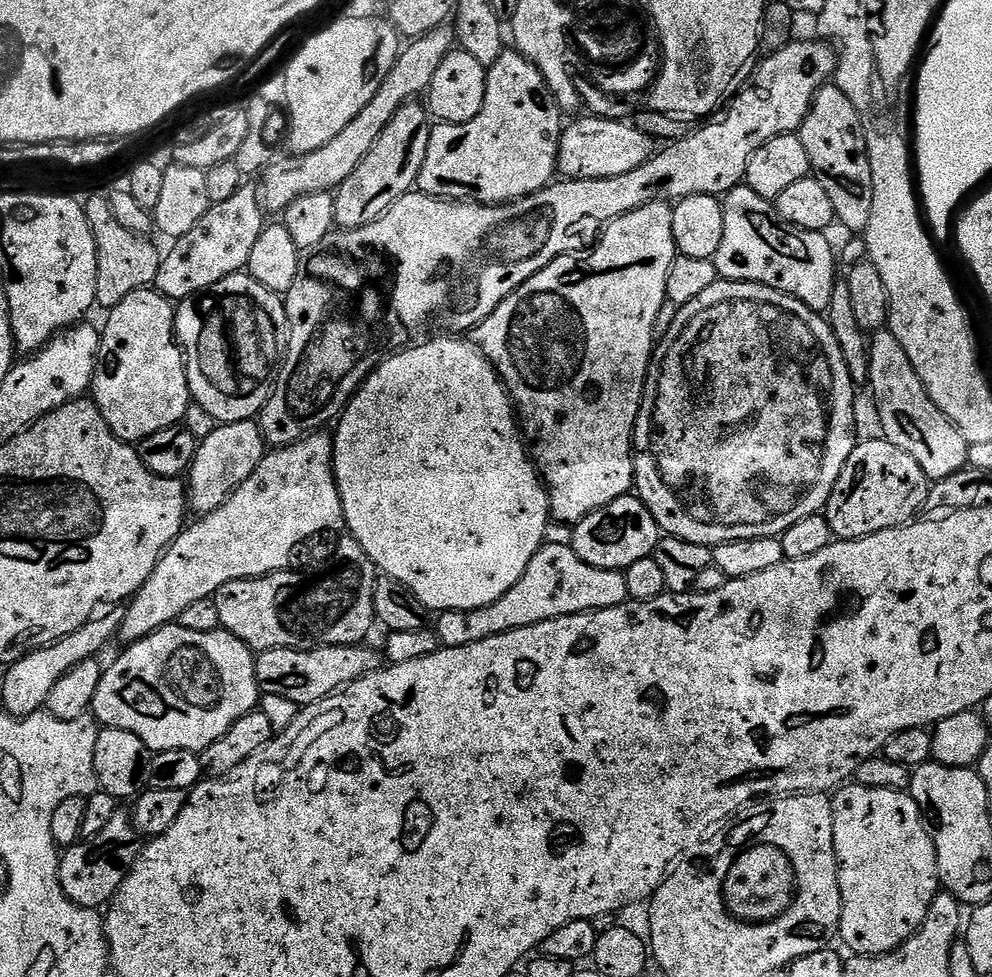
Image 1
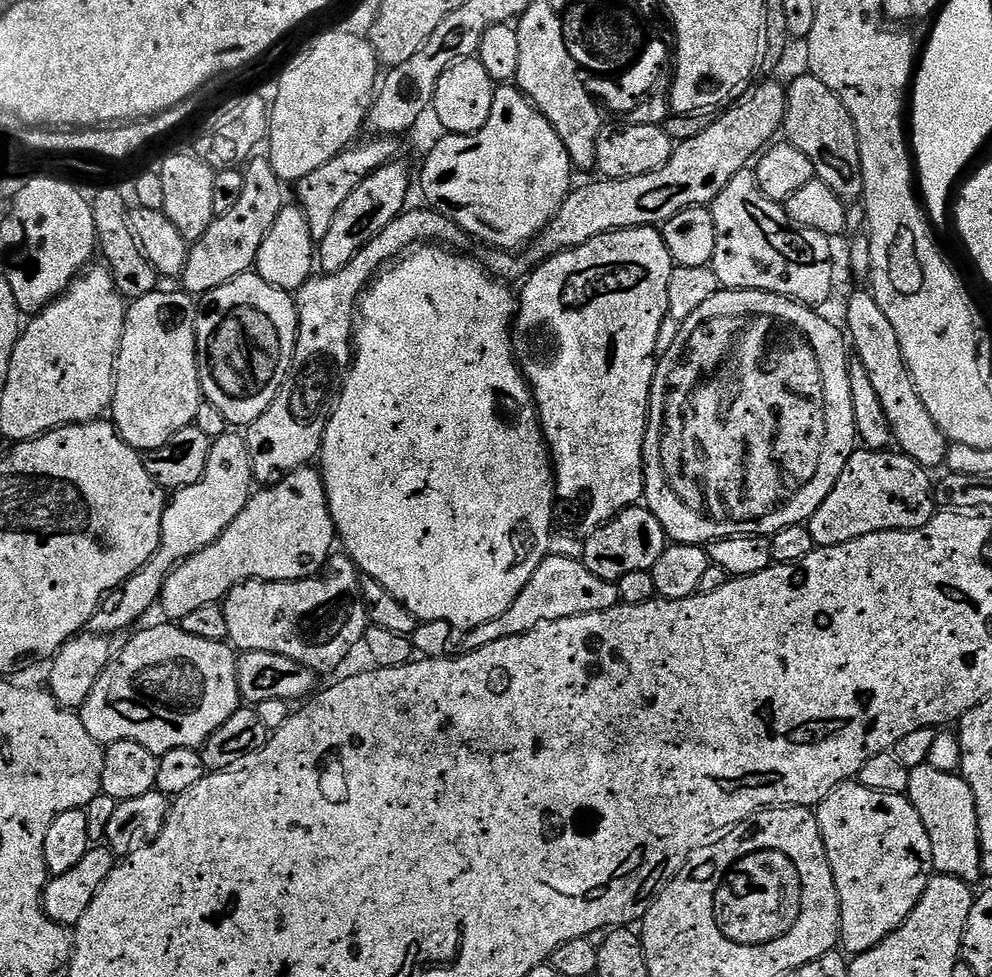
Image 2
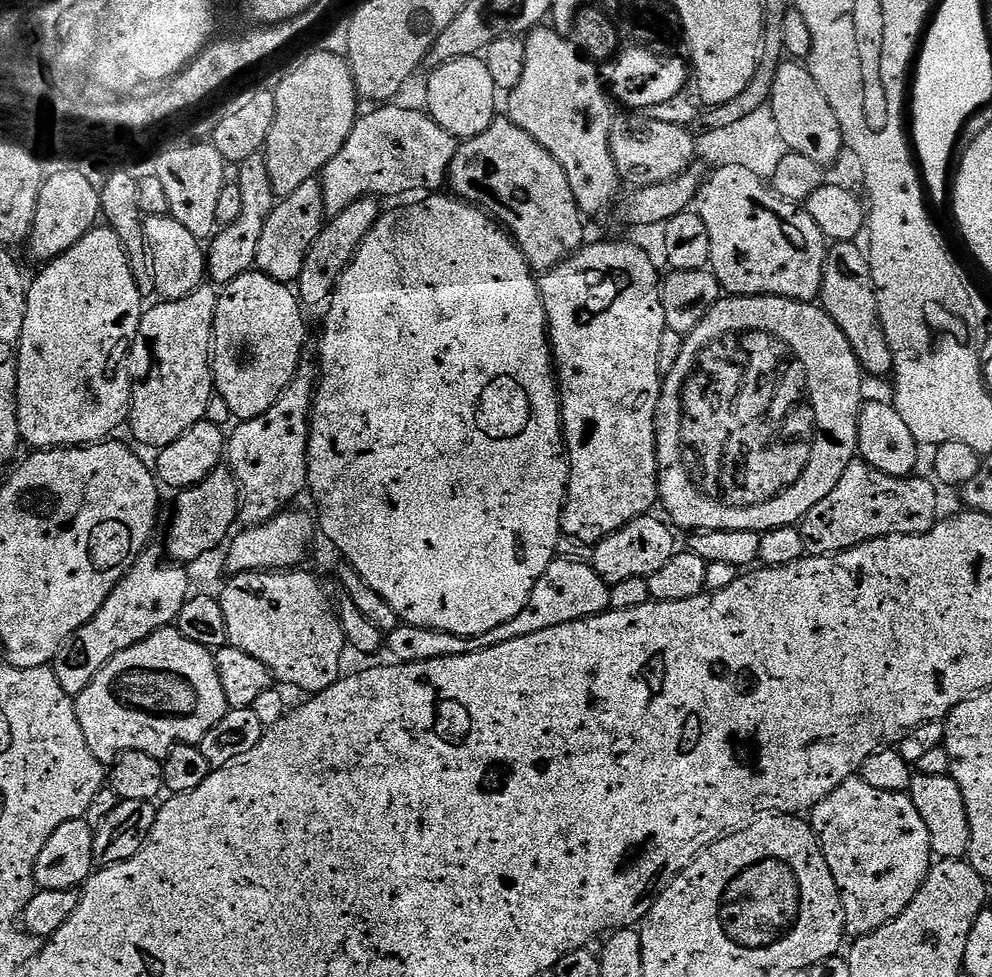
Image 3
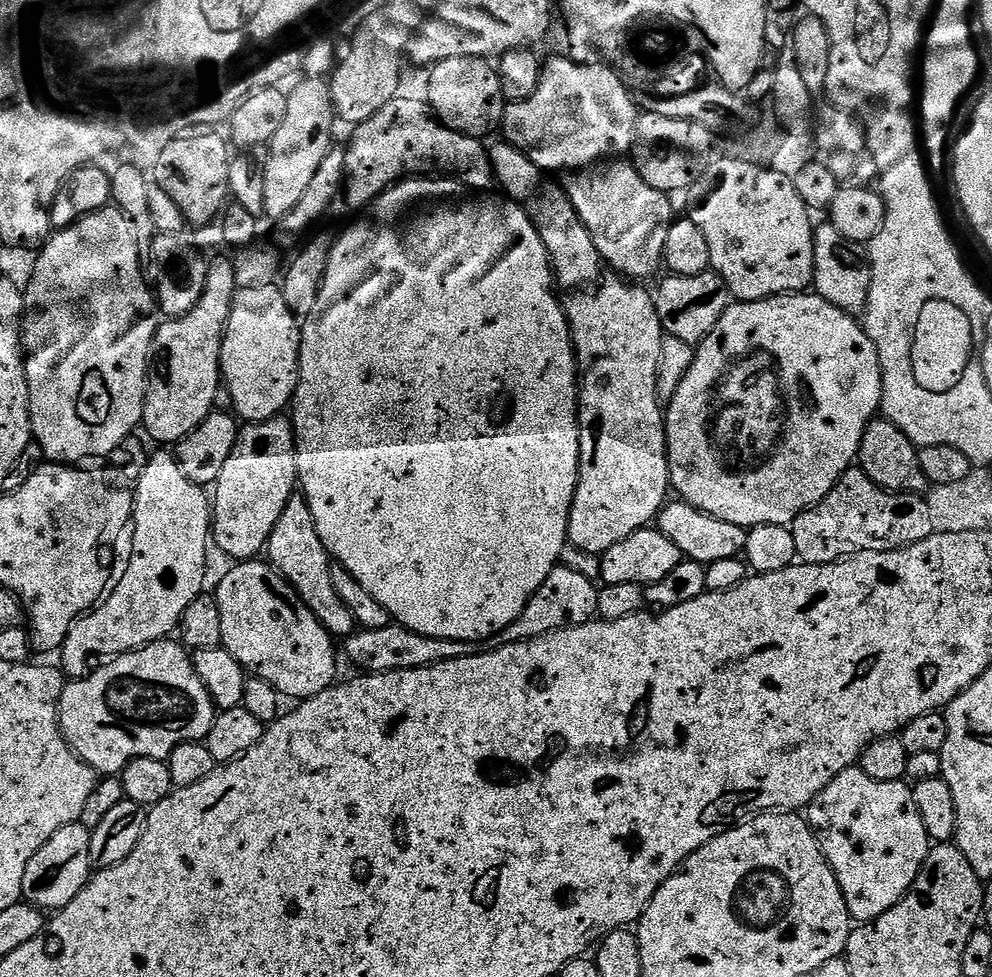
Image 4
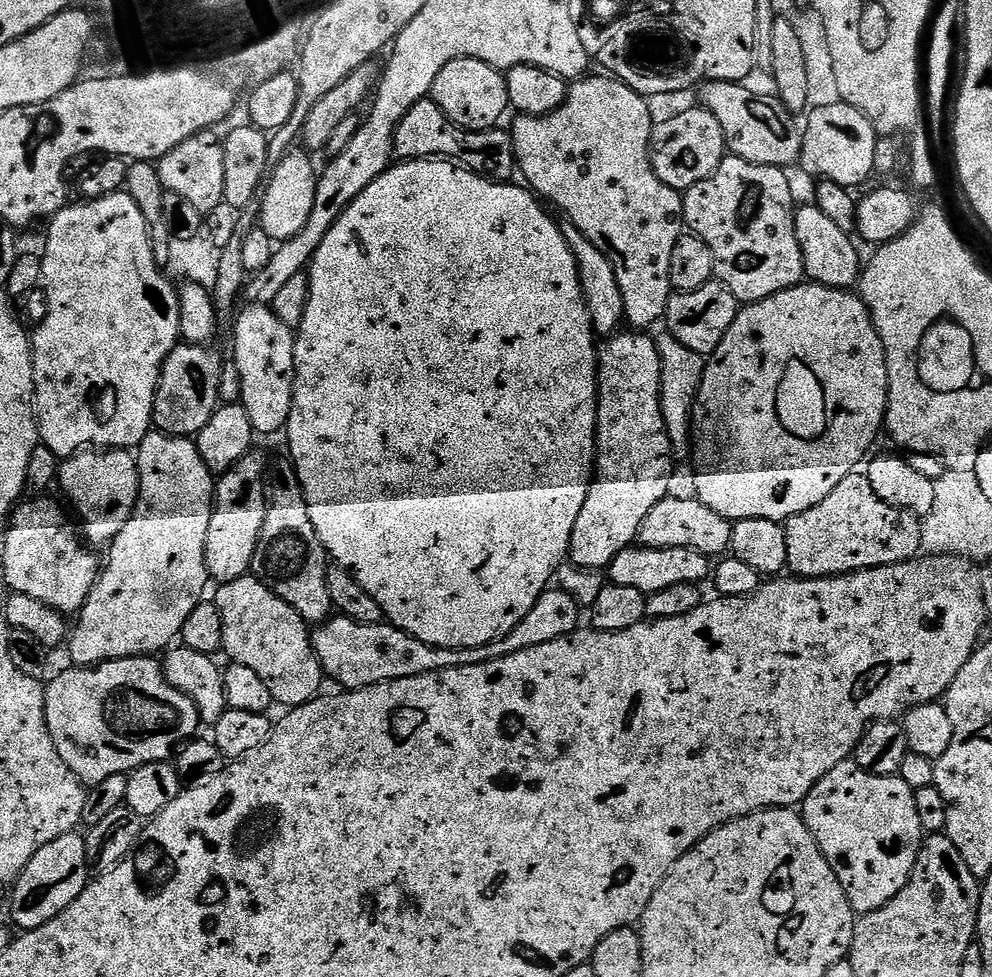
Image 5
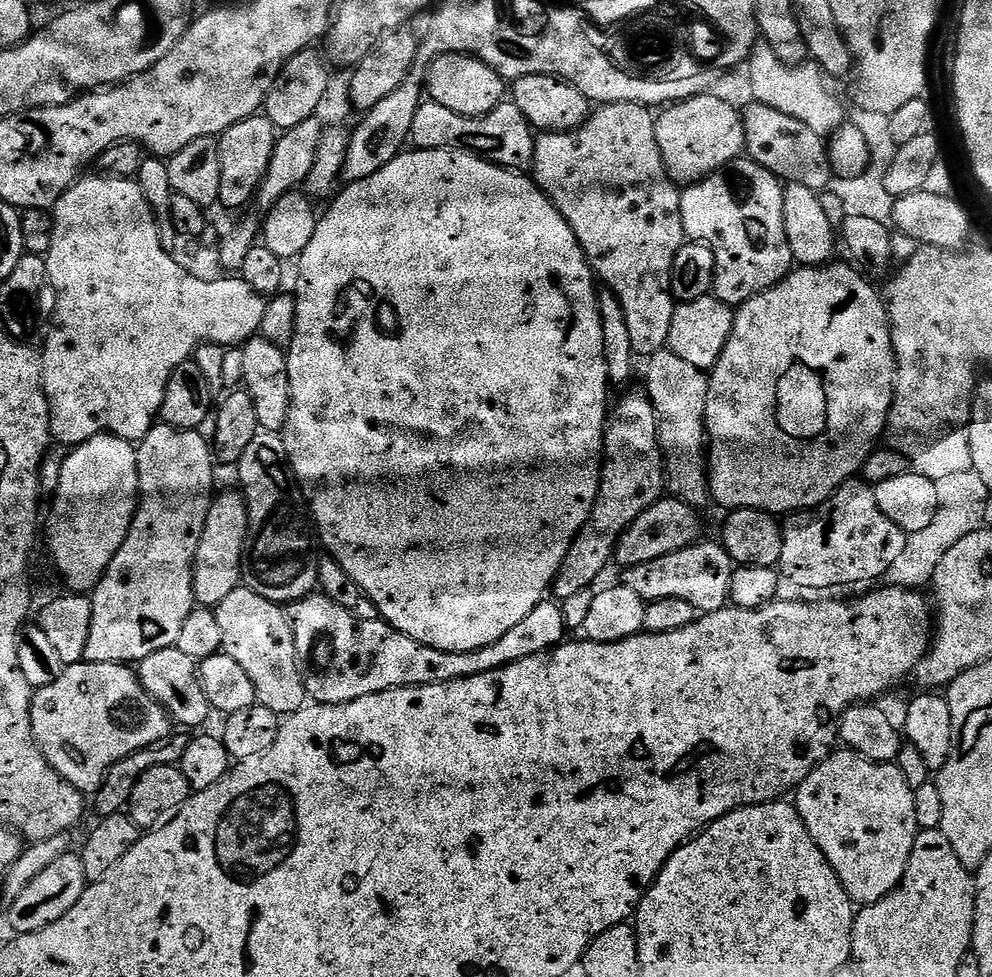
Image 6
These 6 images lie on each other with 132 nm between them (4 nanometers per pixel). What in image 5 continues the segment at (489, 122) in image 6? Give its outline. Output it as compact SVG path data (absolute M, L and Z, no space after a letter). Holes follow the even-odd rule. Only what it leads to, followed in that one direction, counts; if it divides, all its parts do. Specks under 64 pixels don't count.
M431 98L419 100L402 118L392 139L392 151L401 161L447 158L467 166L481 176L504 182L516 168L516 156L512 153L512 138L503 127L487 128L481 132L468 132L451 124L446 114Z

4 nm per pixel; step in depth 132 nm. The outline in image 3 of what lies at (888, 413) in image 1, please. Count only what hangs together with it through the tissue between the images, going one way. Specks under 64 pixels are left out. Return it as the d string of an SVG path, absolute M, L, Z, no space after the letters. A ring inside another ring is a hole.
M836 242L829 247L828 256L824 260L824 277L818 300L827 316L838 326L838 330L846 334L861 369L869 377L887 377L892 370L892 351L890 342L886 342L886 334L880 321L868 254L858 245L856 242Z

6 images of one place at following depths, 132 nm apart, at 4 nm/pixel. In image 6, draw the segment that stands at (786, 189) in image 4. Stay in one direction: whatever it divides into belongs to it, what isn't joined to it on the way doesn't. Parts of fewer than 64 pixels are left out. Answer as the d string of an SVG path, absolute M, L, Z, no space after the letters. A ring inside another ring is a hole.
M741 158L733 160L731 164L721 168L719 172L714 172L707 176L705 180L699 180L697 184L687 185L680 193L680 209L682 210L682 226L684 227L685 237L689 241L697 244L706 244L712 249L714 258L716 259L716 283L714 285L714 295L717 300L721 300L729 306L739 306L745 300L756 296L760 292L766 291L768 288L776 287L779 280L784 279L789 272L793 271L794 261L792 259L792 251L790 250L790 242L786 238L786 226L782 218L782 206L784 205L784 189L785 185L770 170L766 170L760 164L755 164L750 158Z

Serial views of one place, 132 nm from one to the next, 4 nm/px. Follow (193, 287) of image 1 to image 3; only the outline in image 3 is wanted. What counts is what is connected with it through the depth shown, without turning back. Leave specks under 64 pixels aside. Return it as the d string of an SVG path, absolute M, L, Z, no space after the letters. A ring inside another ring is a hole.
M264 152L250 154L235 169L235 179L242 190L242 214L230 226L220 228L211 237L206 248L206 276L213 285L223 286L234 282L242 274L256 268L258 242L262 239L262 230L266 226L266 218L276 209L278 197L268 169L268 157ZM212 244L212 245L211 245Z

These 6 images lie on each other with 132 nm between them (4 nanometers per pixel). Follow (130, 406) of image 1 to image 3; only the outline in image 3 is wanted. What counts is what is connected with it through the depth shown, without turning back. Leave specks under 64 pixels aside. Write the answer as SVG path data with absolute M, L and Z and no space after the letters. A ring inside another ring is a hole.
M205 282L186 298L156 302L140 320L140 336L152 343L156 365L145 384L135 385L126 424L132 427L133 438L151 450L170 446L204 419L206 402L214 395L212 327L217 295L217 289Z

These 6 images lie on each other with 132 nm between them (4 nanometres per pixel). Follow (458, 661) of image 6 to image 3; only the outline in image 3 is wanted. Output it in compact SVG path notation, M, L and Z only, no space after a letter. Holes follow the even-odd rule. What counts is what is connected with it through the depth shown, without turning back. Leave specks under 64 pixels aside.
M557 558L538 578L534 590L530 594L527 606L510 622L498 626L481 636L455 636L449 632L435 632L429 628L419 628L401 623L393 632L387 633L386 652L393 661L401 664L417 664L427 660L437 660L443 656L461 656L467 652L477 652L490 646L498 646L502 642L510 642L514 638L522 638L526 634L534 634L538 630L550 630L554 626L562 626L566 622L585 620L609 611L610 586L592 569L591 563L583 559Z

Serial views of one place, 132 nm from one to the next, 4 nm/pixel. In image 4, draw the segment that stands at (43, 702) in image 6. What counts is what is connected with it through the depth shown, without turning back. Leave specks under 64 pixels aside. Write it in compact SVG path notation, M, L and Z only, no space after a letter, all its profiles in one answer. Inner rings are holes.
M172 638L156 640L152 644L147 644L145 648L137 648L135 652L126 652L123 656L117 656L101 664L104 665L97 672L96 669L89 671L84 679L72 680L71 682L65 683L64 692L60 695L60 729L64 735L64 740L75 750L78 759L89 764L101 777L119 777L123 773L124 767L138 758L154 758L155 760L167 761L170 753L179 744L207 741L212 724L217 718L218 709L213 704L210 694L206 690L206 686L202 686L202 678L198 678L198 674L194 670L189 649L185 648L183 644Z

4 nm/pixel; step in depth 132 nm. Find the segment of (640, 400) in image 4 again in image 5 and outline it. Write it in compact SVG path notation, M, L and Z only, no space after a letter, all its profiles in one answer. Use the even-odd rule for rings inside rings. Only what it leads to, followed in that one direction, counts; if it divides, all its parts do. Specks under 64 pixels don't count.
M640 330L617 331L607 337L599 345L596 354L596 463L594 465L594 475L588 484L588 497L586 502L582 502L582 514L578 514L578 522L574 522L574 534L570 534L570 546L568 547L567 559L580 568L590 568L597 570L607 569L609 564L622 554L622 550L633 547L637 543L640 535L642 522L646 522L646 514L658 506L665 496L669 495L672 484L672 440L669 429L664 423L662 406L660 405L660 355L656 349L656 341L651 335Z

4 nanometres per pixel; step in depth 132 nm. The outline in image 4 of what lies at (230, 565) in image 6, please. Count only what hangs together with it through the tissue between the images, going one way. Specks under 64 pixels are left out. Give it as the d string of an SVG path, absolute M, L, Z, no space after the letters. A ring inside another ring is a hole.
M281 414L263 424L245 423L214 485L210 536L215 547L217 544L232 562L257 559L267 549L270 534L297 488L296 435L291 419Z

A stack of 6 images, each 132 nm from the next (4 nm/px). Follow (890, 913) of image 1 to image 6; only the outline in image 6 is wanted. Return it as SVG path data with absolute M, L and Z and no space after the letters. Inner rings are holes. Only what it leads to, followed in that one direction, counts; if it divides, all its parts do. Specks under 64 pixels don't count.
M833 751L795 789L794 807L806 830L810 830L810 838L814 838L818 850L826 854L826 862L830 862L834 874L838 874L853 905L863 906L886 898L900 885L910 862L910 854L914 851L914 842L922 830L914 814L914 790L895 763L875 764L857 752L840 751Z

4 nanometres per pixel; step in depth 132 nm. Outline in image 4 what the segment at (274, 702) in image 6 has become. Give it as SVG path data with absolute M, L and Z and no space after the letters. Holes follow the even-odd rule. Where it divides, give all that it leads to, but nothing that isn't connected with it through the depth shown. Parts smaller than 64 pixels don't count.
M257 558L255 560L245 560L243 562L236 562L231 565L232 569L225 574L220 580L220 585L214 589L214 595L218 602L218 614L222 614L222 646L230 654L234 654L236 661L243 666L245 673L251 674L255 679L265 680L270 682L270 686L274 686L274 690L279 692L281 697L288 698L293 696L293 701L299 702L302 700L309 700L311 696L317 696L323 692L329 691L336 676L336 652L338 656L338 648L334 645L334 638L324 629L322 622L318 622L318 618L314 618L314 614L302 602L302 598L295 592L288 581L272 567L271 564L265 562L263 559Z

